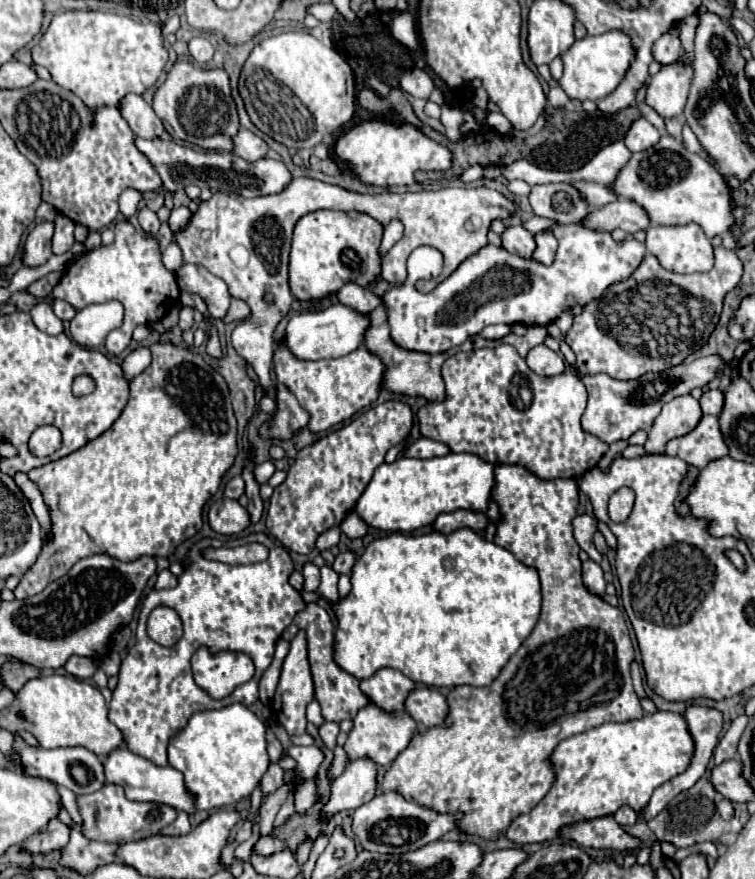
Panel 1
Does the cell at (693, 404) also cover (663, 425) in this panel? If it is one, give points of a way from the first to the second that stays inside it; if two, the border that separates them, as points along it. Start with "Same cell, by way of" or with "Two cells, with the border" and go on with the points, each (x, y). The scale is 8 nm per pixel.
Same cell, by way of (678, 417)

